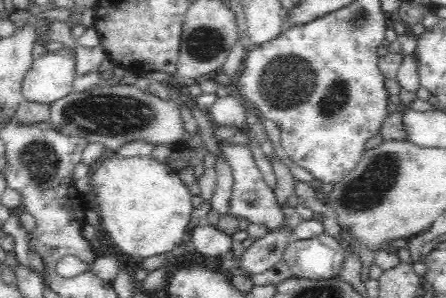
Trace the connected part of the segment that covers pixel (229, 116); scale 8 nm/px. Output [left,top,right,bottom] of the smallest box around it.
[207,94,247,131]

